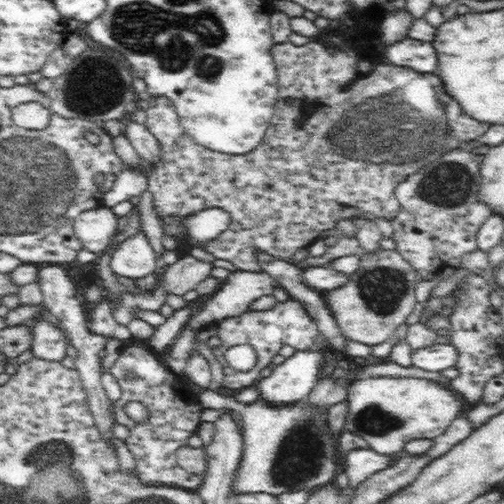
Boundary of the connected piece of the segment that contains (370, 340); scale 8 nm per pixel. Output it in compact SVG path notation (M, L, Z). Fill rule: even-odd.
M394 249L363 250L358 268L351 272L344 286L323 293L323 299L338 321L342 333L360 344L377 345L395 334L416 304L417 274L410 263Z

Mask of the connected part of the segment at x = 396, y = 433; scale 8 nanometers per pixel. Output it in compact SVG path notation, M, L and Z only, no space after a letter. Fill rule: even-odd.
M364 378L352 381L348 386L348 394L343 400L346 412L343 430L360 436L368 448L378 454L396 455L404 448L404 444L413 438L436 438L456 419L456 414L462 410L462 402L442 388L436 381L422 378Z

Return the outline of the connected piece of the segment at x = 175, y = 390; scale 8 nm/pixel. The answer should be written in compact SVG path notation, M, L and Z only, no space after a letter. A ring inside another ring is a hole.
M130 336L122 342L121 355L109 370L116 378L120 388L121 397L111 401L111 414L116 423L123 424L128 430L128 438L125 442L130 447L130 452L136 458L136 474L138 480L146 486L168 486L182 488L184 490L198 490L203 482L182 482L184 478L190 478L192 473L182 472L183 468L177 463L175 450L188 444L188 438L196 434L203 407L198 404L196 395L180 379L180 374L170 369L170 366L158 361L158 352L154 352L146 344L146 339ZM128 370L135 372L139 379L130 381L125 379ZM128 401L138 401L148 407L150 418L144 424L138 424L130 420L122 410Z

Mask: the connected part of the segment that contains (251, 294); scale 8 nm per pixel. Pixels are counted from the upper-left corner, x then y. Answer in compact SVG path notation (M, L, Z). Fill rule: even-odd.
M234 269L228 271L227 277L220 281L218 290L206 298L205 305L188 319L185 324L186 330L200 331L201 329L215 326L225 318L237 317L250 310L250 304L262 296L273 295L274 288L278 285L273 278L266 272L250 272Z

